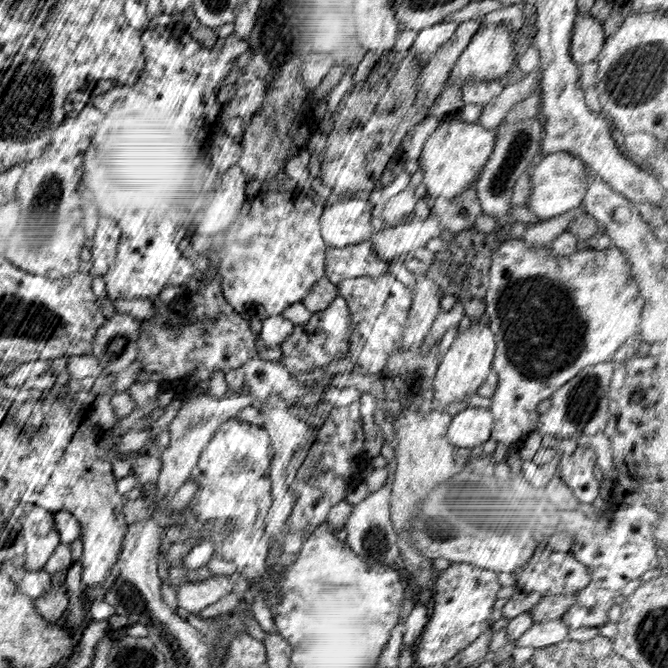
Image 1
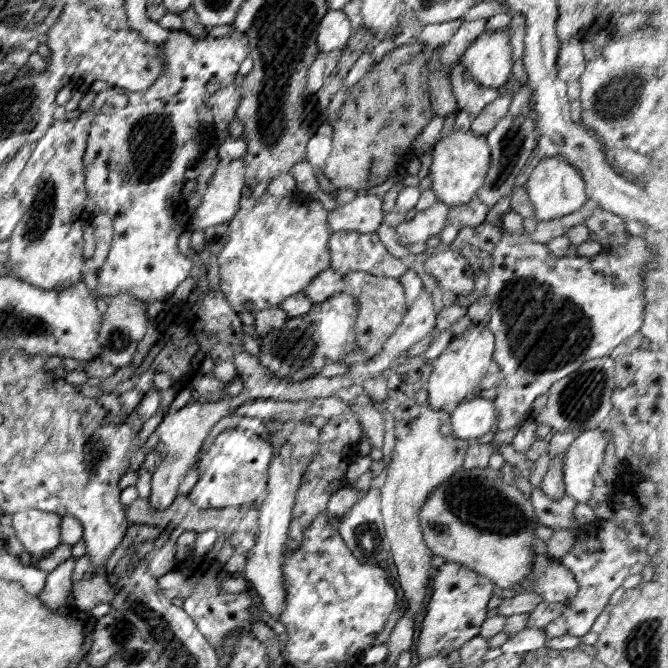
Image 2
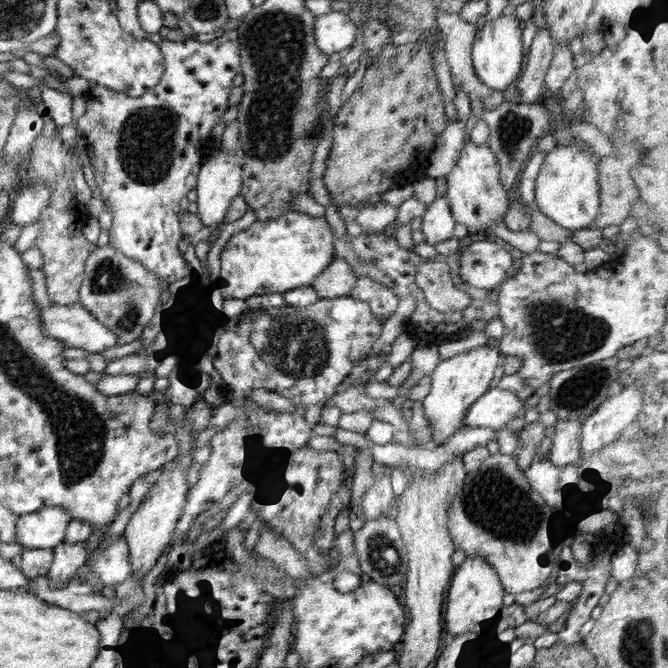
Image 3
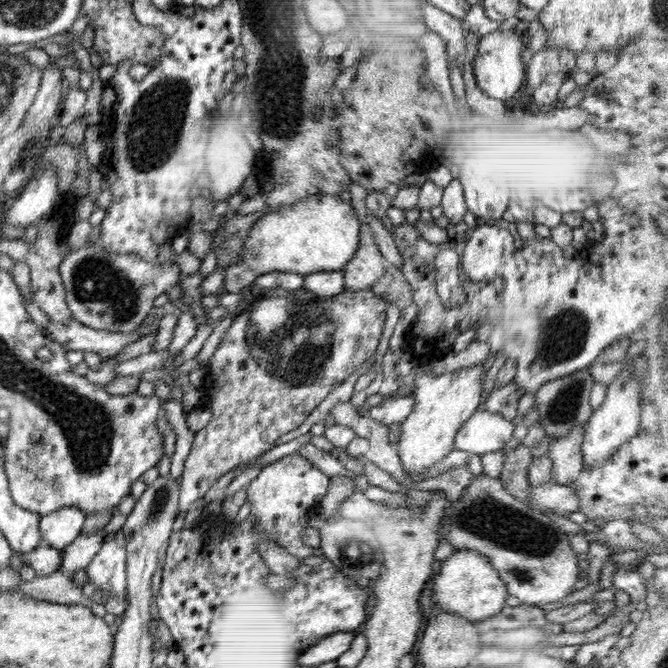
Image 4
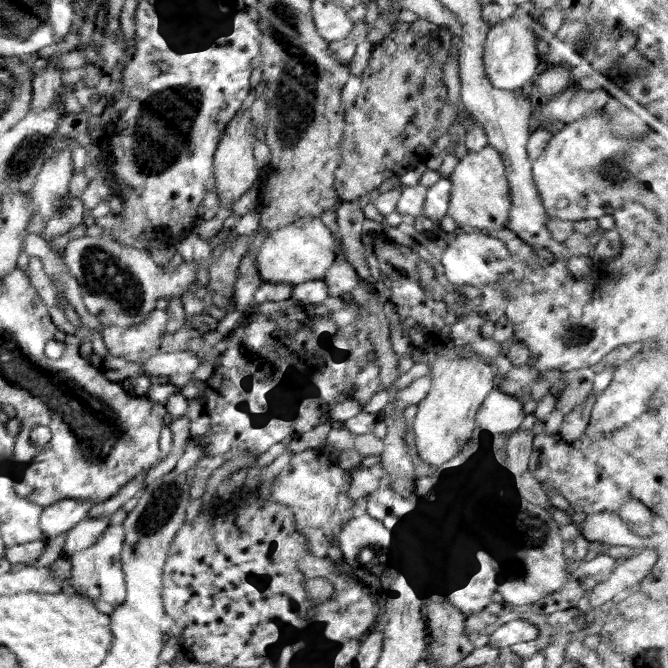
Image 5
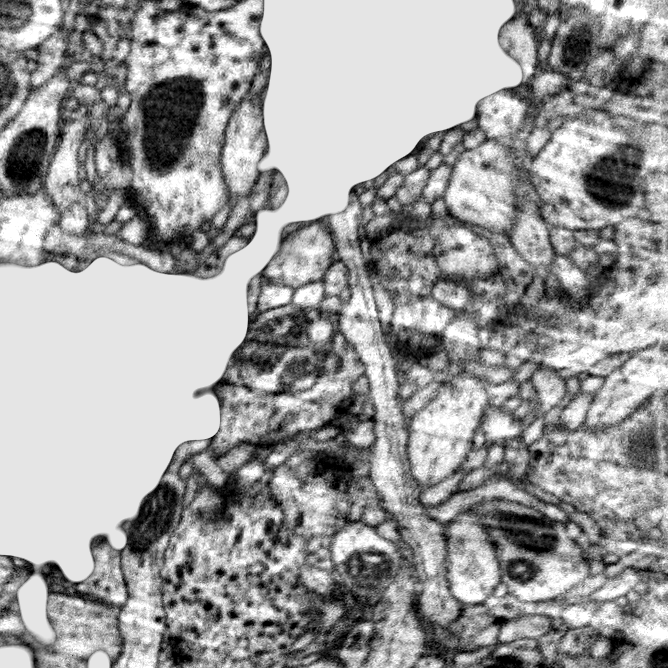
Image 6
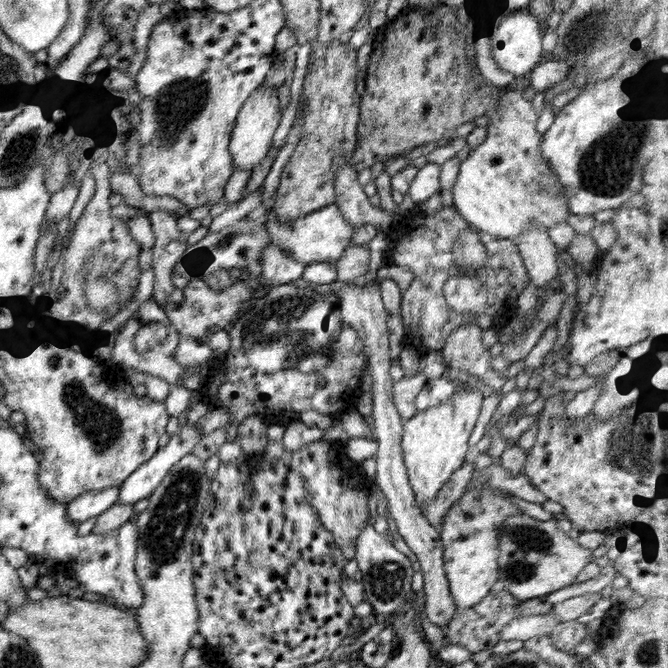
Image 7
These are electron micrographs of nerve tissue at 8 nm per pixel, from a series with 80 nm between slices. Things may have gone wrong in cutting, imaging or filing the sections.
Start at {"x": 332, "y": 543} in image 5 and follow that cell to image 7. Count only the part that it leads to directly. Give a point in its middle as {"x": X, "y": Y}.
{"x": 337, "y": 488}

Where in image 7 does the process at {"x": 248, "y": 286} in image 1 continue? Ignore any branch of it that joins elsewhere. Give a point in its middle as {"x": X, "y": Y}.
{"x": 322, "y": 235}

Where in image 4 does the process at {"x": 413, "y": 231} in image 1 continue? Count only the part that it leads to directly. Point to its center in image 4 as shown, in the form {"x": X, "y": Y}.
{"x": 454, "y": 204}

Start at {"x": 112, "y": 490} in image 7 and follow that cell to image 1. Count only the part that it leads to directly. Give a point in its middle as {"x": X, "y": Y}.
{"x": 40, "y": 534}

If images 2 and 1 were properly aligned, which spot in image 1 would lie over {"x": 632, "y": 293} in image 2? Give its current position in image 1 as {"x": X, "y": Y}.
{"x": 637, "y": 291}

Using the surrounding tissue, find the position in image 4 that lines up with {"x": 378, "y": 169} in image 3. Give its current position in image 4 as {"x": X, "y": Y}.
{"x": 395, "y": 157}

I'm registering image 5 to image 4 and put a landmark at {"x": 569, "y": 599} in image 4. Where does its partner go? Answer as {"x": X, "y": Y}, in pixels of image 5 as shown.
{"x": 547, "y": 592}

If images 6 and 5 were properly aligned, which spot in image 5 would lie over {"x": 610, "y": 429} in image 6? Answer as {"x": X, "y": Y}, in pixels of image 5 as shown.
{"x": 617, "y": 425}

